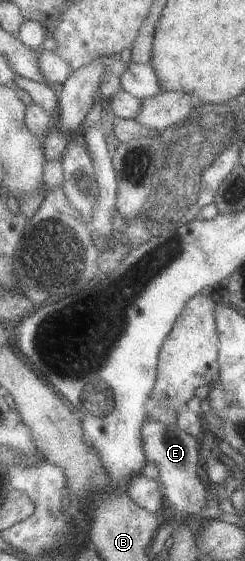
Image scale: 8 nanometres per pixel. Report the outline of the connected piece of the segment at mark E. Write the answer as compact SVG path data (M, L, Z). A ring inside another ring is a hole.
M148 414L140 427L141 445L144 451L144 456L149 463L154 463L158 467L159 475L157 476L158 484L162 489L164 500L166 500L176 511L184 511L191 516L198 514L199 510L205 504L207 491L204 490L203 483L200 481L198 475L196 475L196 469L199 464L196 460L199 459L199 443L194 437L191 437L187 432L184 432L181 428L178 428L176 423L171 425L165 425L158 422L153 414Z

